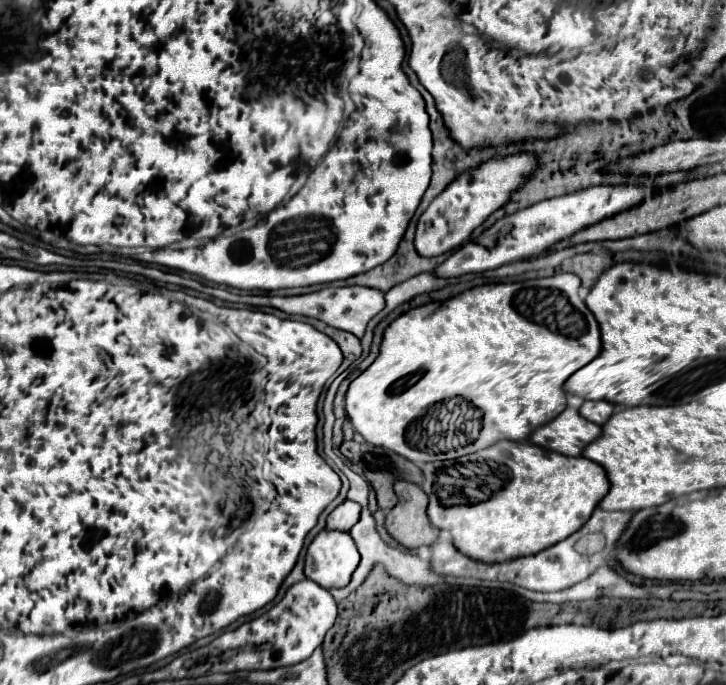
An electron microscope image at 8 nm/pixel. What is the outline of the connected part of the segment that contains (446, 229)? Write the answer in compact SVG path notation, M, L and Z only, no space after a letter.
M518 153L502 161L482 163L478 169L472 169L452 181L452 185L448 185L448 189L444 189L444 193L440 193L440 197L436 197L420 215L414 239L416 251L422 257L436 257L460 247L490 213L500 209L510 199L512 191L524 185L534 167L536 159L530 153Z

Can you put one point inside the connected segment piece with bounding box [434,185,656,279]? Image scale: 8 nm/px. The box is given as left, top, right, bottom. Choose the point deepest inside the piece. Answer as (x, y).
(526, 233)

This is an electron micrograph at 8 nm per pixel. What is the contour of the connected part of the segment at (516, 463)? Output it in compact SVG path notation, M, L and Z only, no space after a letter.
M498 441L488 449L464 455L456 461L424 463L420 469L424 471L422 489L430 499L428 517L432 525L450 531L458 551L486 563L540 553L548 545L562 541L588 521L610 489L606 471L598 463L584 457L564 457L562 453L540 449L530 441Z

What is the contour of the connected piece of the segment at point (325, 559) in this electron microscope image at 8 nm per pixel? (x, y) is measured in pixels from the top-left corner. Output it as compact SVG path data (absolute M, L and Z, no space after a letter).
M324 529L308 547L306 577L324 589L344 587L358 567L358 561L360 553L348 531Z

